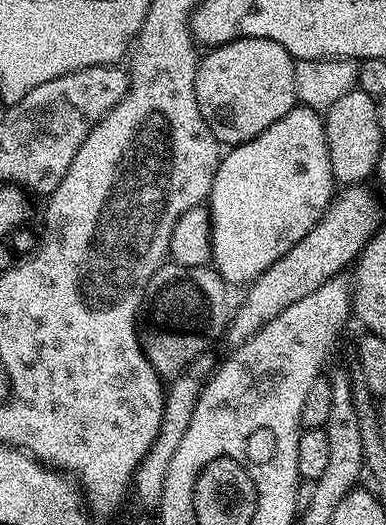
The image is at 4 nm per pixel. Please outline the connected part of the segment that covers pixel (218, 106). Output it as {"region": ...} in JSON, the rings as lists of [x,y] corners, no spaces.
{"region":[[[245,38],[230,40],[228,44],[212,47],[207,57],[198,61],[195,70],[195,93],[197,106],[220,145],[234,146],[244,144],[257,134],[261,134],[273,122],[285,118],[289,110],[296,107],[295,66],[296,59],[285,50],[285,46],[277,46],[277,42],[265,38]]]}

